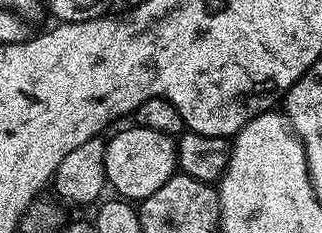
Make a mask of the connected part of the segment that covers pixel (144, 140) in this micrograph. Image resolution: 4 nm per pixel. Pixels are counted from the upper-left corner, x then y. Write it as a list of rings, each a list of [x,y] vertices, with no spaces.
[[[129,125],[129,130],[120,130],[111,139],[107,139],[104,148],[104,176],[109,187],[117,190],[117,195],[128,200],[143,200],[166,180],[170,180],[177,173],[176,144],[169,135],[154,132],[150,128]]]

